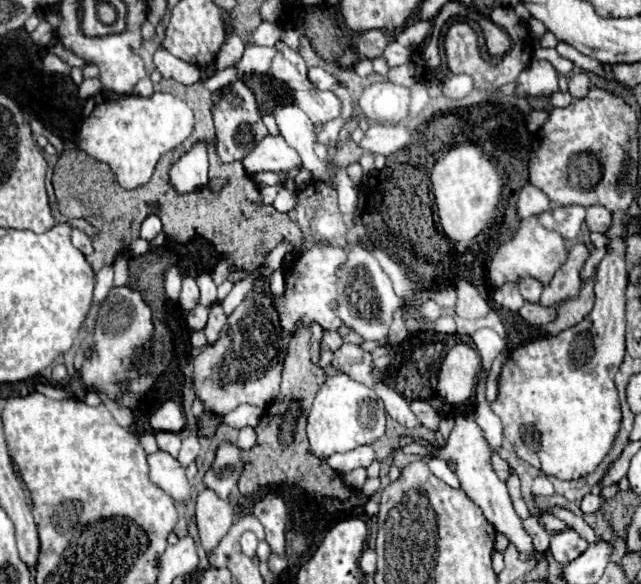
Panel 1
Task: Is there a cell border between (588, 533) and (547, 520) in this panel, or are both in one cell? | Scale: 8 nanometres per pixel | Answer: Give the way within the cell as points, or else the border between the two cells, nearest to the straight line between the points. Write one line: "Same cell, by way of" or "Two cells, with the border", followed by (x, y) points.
Two cells, with the border (545, 512), (554, 515), (554, 517), (558, 517), (558, 519), (564, 521), (564, 523), (566, 523), (566, 525), (568, 525), (568, 527), (570, 528)

